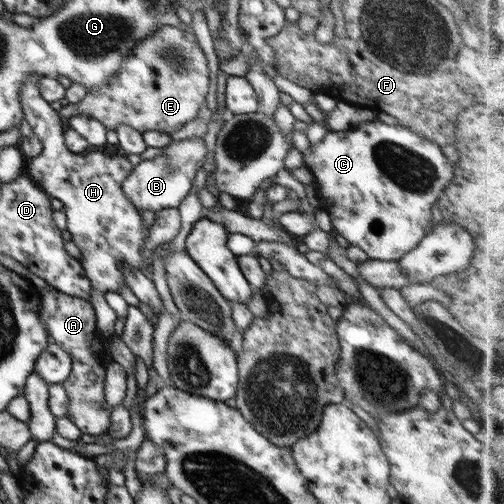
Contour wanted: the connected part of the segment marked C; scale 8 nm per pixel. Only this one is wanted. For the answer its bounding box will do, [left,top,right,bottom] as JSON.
[306,119,454,261]

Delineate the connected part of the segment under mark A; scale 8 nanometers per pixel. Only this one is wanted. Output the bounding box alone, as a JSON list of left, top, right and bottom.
[41,290,113,436]

